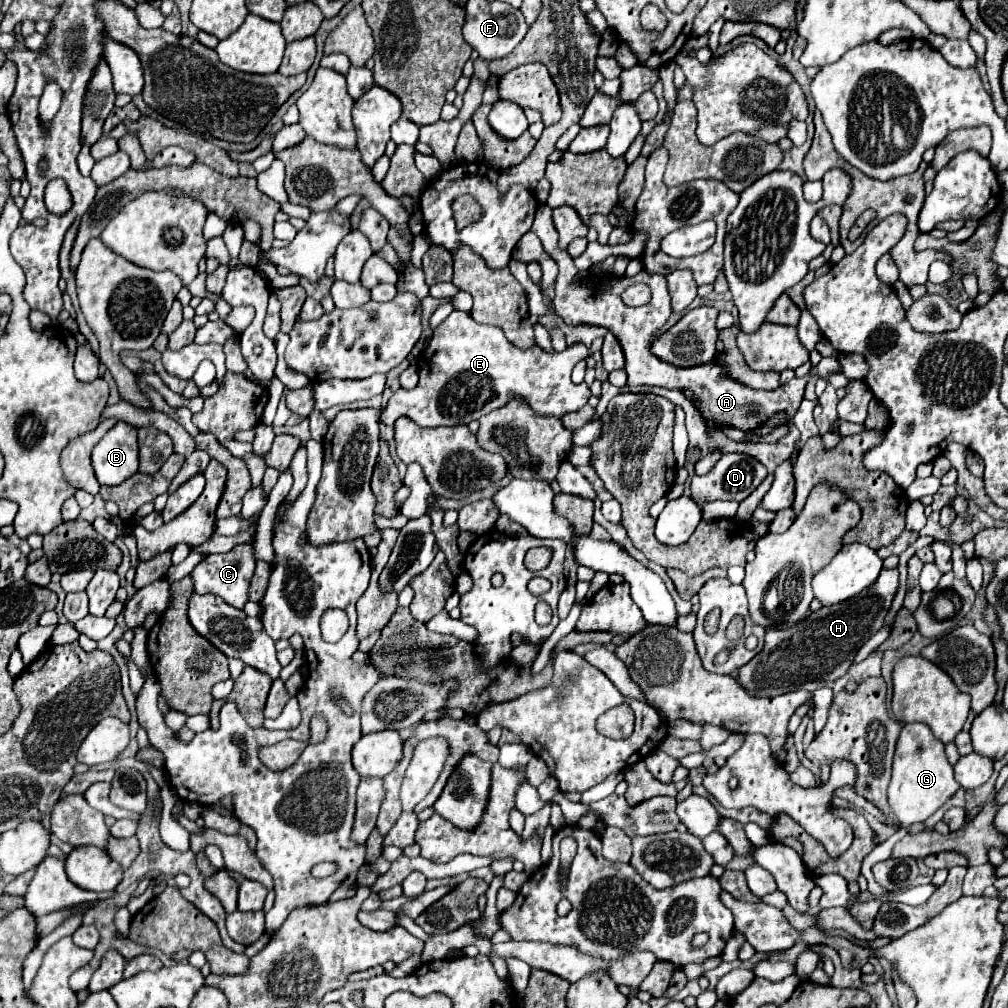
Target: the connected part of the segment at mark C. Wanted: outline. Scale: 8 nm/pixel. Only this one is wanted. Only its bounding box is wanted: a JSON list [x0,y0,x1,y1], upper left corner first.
[191,544,255,608]

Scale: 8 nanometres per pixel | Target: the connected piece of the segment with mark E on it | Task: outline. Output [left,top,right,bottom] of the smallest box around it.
[381,310,591,426]

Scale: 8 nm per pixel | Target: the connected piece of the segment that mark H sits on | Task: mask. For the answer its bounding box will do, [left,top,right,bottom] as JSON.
[737,568,899,698]

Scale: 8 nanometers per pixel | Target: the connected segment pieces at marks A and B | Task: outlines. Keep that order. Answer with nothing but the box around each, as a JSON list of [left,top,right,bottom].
[[533,204,810,432],[91,422,139,486]]

